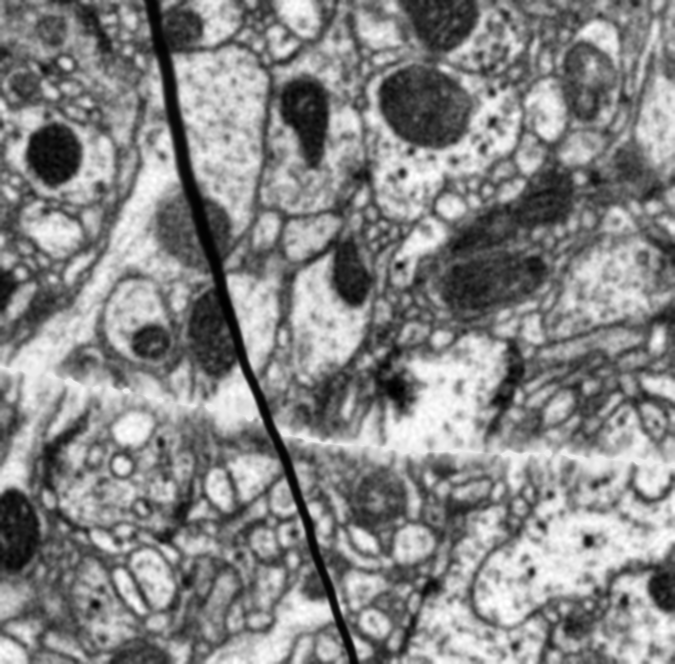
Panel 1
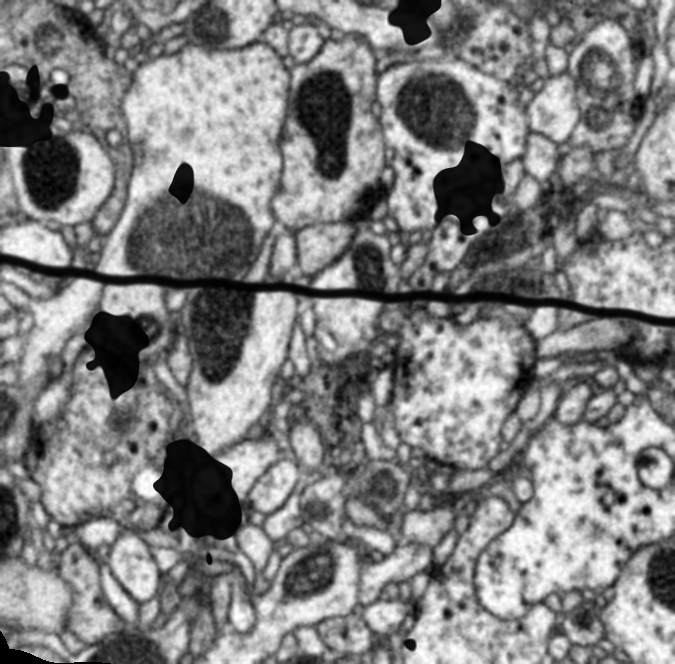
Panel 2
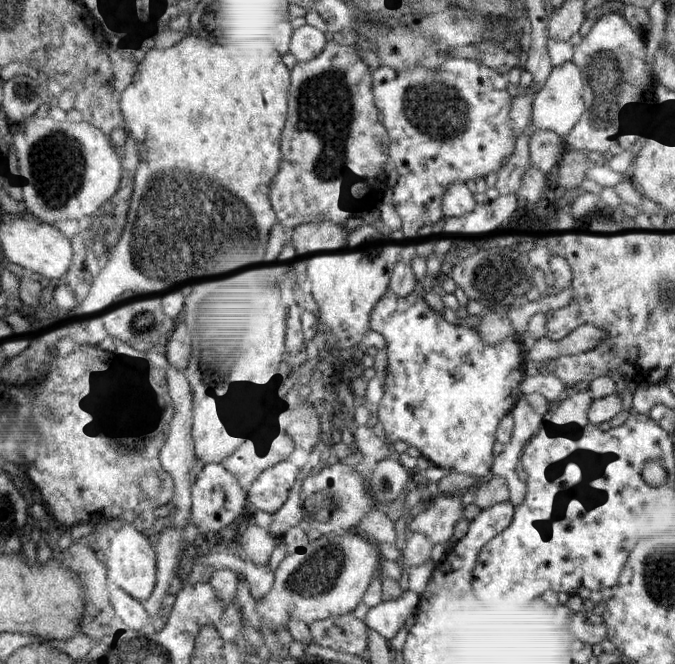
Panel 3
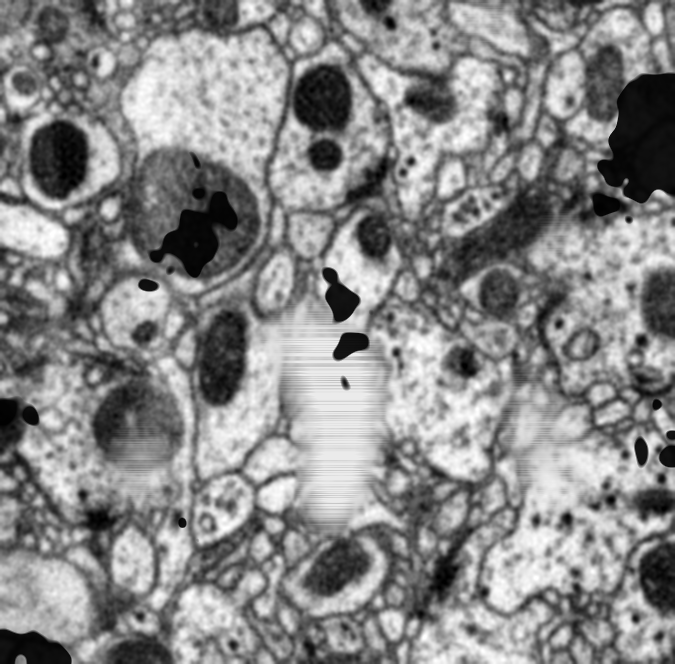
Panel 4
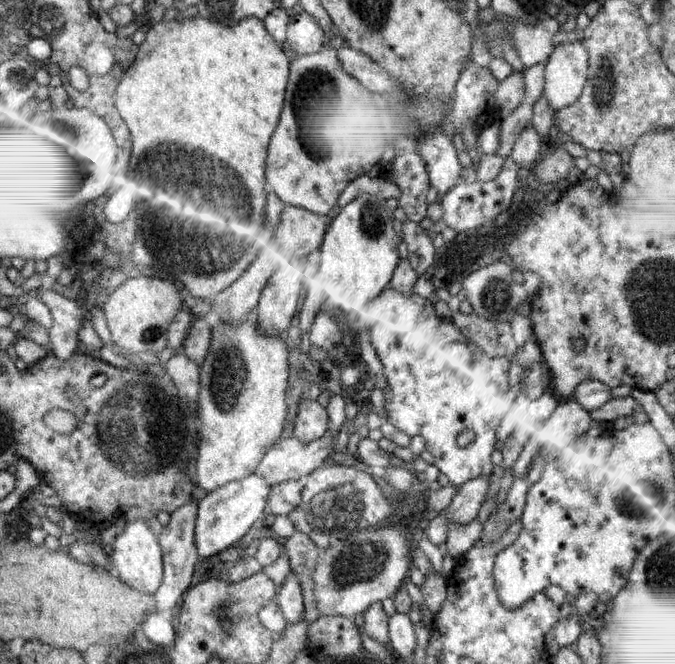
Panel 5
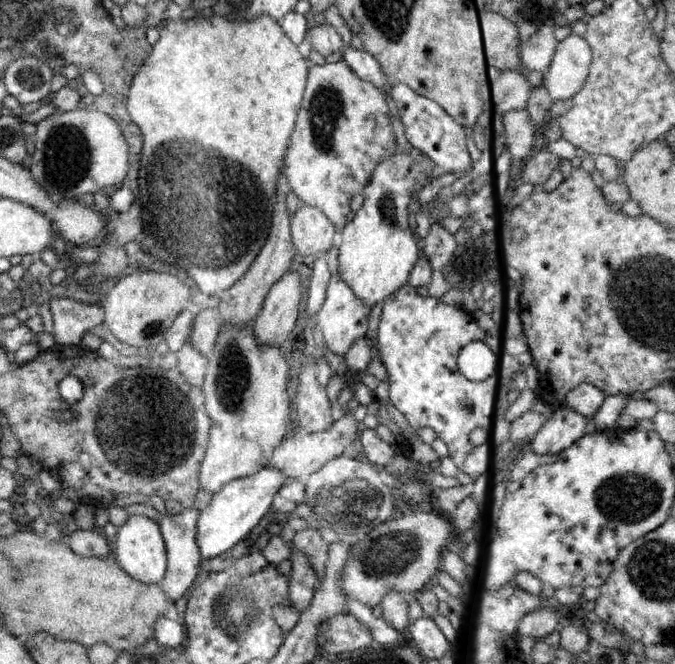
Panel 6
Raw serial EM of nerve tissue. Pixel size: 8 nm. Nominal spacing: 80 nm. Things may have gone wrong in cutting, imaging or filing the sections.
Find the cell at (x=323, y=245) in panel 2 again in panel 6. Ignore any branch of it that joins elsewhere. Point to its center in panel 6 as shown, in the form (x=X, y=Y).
(x=313, y=232)

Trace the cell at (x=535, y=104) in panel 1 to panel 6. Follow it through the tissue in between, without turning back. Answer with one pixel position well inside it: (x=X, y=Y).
(x=572, y=61)

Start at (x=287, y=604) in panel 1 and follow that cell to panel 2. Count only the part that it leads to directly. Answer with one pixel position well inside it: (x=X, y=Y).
(x=315, y=583)

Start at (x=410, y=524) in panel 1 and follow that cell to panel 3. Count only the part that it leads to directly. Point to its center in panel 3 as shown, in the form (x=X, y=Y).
(x=438, y=522)

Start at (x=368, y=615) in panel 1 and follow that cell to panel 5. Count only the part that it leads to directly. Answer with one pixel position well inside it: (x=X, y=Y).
(x=403, y=639)

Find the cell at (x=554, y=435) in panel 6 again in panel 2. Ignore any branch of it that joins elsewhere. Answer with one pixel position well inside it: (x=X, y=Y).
(x=574, y=400)

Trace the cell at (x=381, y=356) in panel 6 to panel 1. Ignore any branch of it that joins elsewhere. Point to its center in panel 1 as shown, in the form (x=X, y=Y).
(x=438, y=407)

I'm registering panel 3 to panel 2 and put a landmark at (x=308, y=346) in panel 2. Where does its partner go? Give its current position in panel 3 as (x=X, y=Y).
(x=305, y=344)

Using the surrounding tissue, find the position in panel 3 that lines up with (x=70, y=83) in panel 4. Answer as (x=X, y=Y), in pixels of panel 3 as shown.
(x=71, y=88)

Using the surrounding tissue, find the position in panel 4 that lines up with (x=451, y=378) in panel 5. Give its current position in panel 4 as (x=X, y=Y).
(x=445, y=377)

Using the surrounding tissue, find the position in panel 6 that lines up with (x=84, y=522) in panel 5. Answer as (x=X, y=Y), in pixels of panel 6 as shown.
(x=85, y=519)

